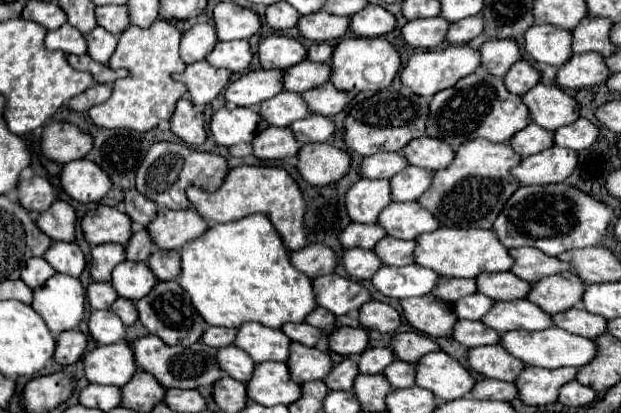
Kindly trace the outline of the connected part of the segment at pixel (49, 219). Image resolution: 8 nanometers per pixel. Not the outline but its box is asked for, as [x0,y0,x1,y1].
[36,200,76,242]

